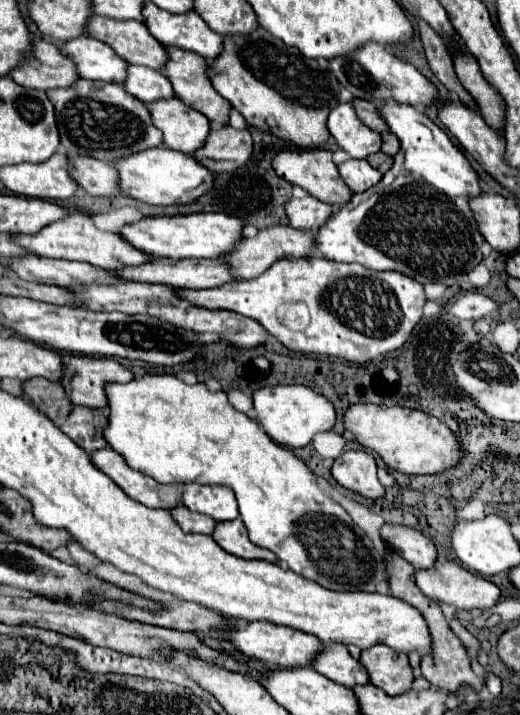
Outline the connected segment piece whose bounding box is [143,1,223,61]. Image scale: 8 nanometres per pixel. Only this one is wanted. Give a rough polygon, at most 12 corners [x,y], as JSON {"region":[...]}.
{"region":[[147,1],[143,17],[163,45],[209,61],[223,49],[195,11],[175,15]]}

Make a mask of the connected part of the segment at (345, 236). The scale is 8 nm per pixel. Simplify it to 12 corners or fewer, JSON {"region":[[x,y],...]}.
{"region":[[425,113],[315,233],[329,261],[453,285],[483,261],[479,177]]}

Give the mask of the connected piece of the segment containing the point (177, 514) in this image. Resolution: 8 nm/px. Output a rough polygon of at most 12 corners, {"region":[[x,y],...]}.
{"region":[[179,505],[173,519],[185,533],[211,535],[215,519]]}

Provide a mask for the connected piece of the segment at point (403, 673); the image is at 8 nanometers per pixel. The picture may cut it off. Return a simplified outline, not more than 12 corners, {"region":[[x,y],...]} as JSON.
{"region":[[387,645],[361,651],[369,683],[387,695],[411,689],[405,653]]}

